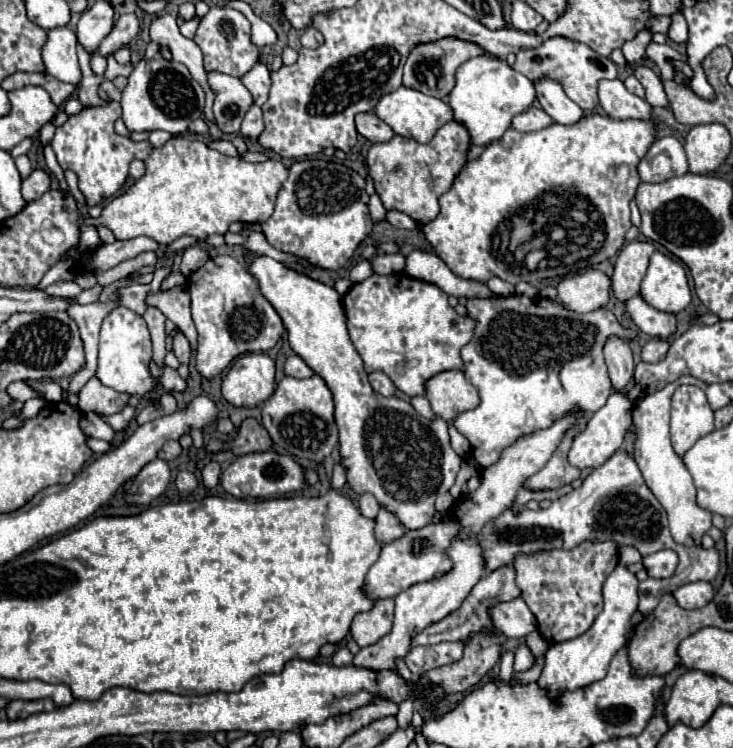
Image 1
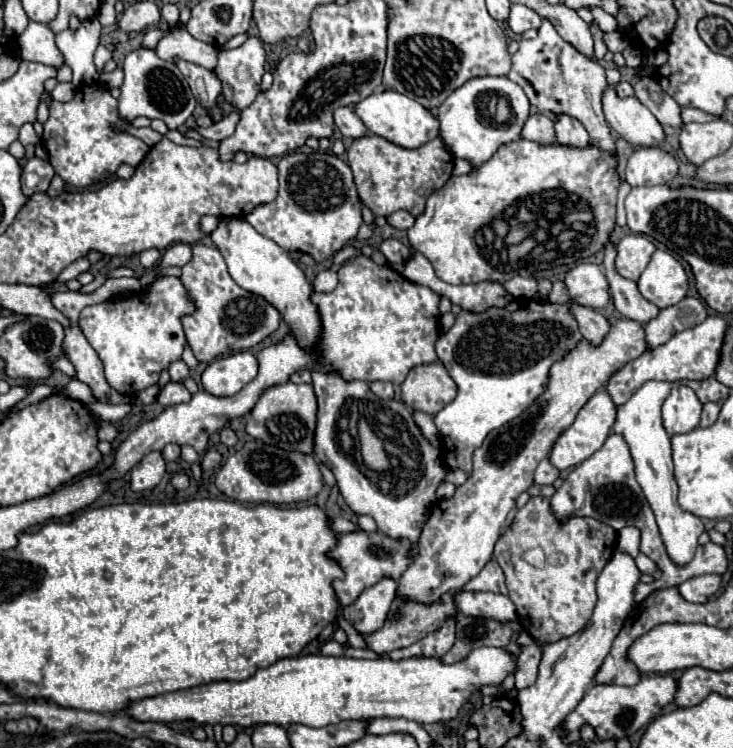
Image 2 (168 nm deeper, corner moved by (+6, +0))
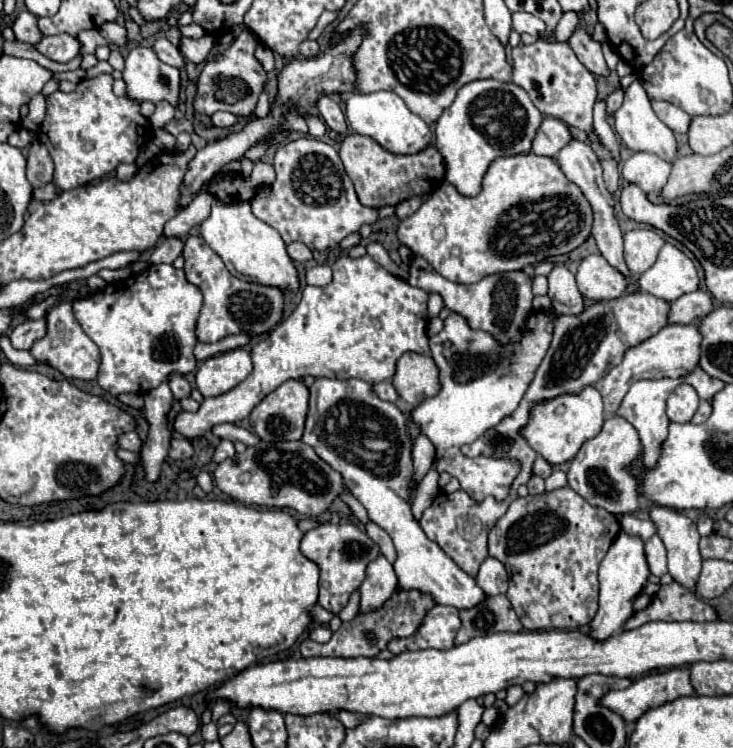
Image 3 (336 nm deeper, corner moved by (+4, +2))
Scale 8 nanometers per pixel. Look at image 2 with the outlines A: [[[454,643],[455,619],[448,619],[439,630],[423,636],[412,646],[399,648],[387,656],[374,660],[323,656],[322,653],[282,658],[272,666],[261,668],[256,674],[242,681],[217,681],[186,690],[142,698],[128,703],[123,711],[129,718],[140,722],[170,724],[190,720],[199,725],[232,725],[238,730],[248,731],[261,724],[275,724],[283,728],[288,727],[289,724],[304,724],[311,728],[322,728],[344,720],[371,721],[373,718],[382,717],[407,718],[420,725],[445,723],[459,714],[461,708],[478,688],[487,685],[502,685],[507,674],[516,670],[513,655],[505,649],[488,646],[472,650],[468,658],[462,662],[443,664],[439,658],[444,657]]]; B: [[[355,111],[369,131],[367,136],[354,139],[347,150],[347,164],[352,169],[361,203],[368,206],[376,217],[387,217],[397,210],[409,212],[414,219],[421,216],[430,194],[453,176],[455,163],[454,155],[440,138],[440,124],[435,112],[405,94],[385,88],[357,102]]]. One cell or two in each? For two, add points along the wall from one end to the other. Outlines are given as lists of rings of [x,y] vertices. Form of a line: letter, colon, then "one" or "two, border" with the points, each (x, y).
A: two, border (386, 656), (395, 660), (414, 656), (436, 657), (438, 659)
B: two, border (369, 133), (375, 133), (408, 148), (418, 147), (438, 135)

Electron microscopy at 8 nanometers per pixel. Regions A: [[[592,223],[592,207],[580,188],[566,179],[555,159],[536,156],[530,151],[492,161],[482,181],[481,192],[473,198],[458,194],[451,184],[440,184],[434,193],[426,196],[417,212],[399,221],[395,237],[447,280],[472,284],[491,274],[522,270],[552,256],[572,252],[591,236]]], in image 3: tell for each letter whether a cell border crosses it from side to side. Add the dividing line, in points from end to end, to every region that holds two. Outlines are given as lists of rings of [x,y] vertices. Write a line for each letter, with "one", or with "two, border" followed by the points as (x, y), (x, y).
A: one

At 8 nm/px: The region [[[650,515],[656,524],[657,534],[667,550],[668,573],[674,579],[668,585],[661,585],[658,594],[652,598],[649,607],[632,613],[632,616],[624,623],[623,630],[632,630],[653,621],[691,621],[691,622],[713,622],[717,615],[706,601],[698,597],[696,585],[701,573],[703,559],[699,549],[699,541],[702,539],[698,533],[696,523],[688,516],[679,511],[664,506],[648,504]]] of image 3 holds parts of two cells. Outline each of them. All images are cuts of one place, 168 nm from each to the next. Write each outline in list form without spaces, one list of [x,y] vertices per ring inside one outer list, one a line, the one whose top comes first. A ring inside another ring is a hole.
[[[648,504],[650,515],[656,524],[657,534],[667,550],[668,573],[675,582],[696,593],[696,585],[701,573],[703,559],[699,549],[699,541],[702,539],[698,533],[696,523],[679,511],[664,506]]]
[[[671,582],[668,585],[661,585],[658,594],[651,600],[649,607],[632,613],[632,616],[624,623],[623,630],[632,630],[653,621],[691,621],[691,622],[713,622],[717,620],[717,615],[706,601],[698,597],[697,593],[690,592],[690,589],[678,584],[678,582]]]

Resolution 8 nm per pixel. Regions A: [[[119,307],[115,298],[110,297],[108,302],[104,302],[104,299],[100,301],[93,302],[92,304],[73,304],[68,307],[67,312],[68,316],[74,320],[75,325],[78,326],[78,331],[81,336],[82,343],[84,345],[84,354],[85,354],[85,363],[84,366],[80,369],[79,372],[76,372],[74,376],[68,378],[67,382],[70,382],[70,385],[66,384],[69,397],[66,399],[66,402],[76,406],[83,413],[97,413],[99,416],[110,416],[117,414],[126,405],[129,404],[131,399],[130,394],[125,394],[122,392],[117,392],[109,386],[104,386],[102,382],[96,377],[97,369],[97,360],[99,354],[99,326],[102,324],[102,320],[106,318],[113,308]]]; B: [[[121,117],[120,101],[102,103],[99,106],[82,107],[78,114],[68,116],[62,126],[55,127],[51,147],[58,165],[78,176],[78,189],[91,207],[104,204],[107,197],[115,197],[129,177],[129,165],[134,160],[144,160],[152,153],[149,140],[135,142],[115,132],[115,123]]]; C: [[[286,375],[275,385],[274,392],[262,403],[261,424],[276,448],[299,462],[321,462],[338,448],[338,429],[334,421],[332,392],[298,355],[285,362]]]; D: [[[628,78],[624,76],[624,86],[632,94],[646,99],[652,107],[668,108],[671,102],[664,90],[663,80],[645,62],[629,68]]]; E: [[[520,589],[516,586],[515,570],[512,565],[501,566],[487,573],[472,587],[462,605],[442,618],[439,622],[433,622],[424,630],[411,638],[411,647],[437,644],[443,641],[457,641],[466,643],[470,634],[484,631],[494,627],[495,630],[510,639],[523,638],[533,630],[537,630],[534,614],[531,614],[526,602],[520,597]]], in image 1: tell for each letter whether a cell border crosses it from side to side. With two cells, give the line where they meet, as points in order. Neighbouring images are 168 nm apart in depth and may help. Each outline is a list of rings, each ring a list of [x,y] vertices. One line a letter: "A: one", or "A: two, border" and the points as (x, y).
A: two, border (95, 375), (79, 390), (77, 406)
B: one
C: two, border (314, 372), (305, 378), (286, 375)
D: two, border (630, 72), (641, 84), (645, 98)
E: two, border (519, 597), (514, 597), (507, 601), (497, 601), (486, 611), (493, 626)

